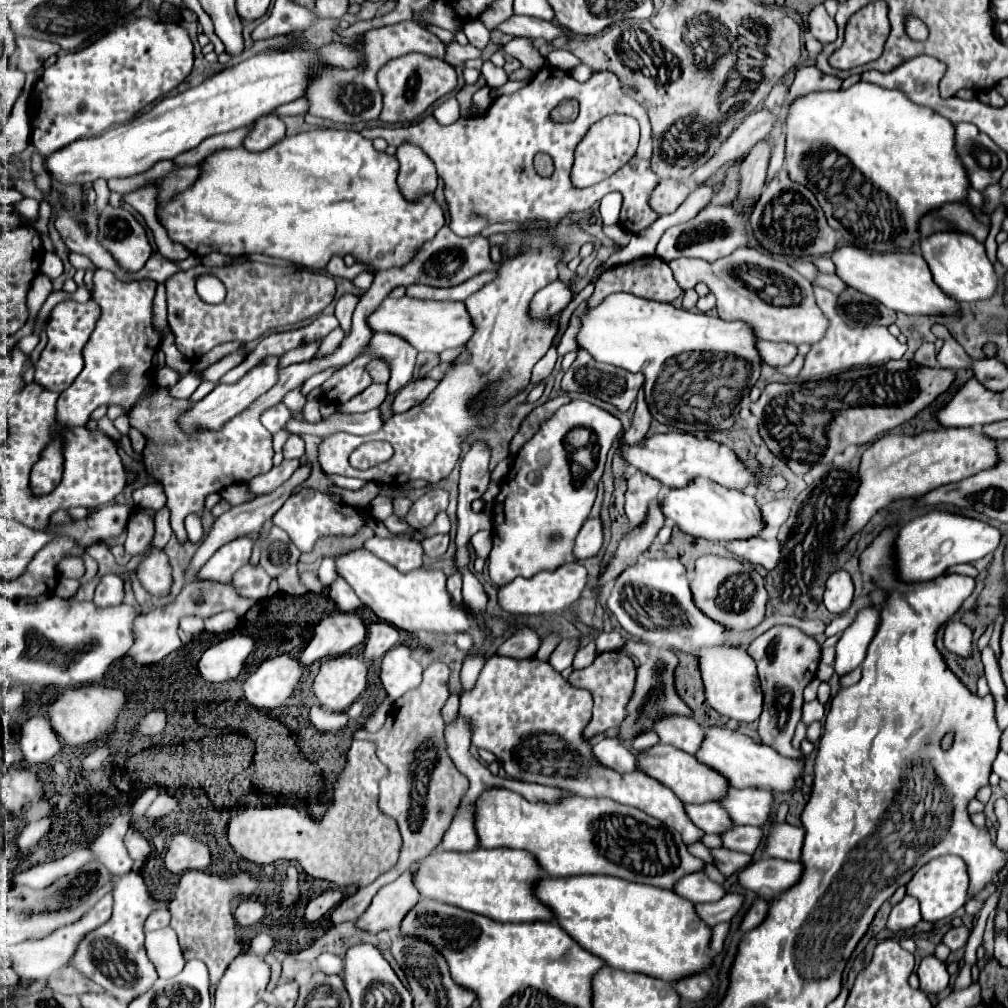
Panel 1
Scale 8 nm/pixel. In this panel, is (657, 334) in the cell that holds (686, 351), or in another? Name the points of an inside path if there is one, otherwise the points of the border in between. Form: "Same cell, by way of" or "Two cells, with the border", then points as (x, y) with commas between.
Same cell, by way of (675, 337)

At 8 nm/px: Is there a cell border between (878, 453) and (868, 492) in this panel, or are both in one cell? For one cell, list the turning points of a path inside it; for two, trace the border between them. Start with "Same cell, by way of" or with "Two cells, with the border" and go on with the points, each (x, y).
Same cell, by way of (872, 472)

